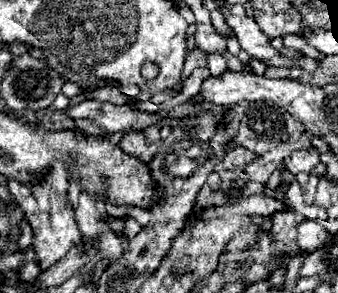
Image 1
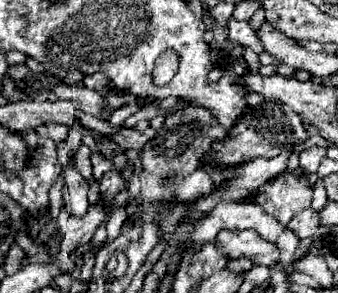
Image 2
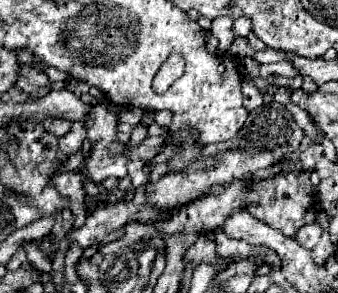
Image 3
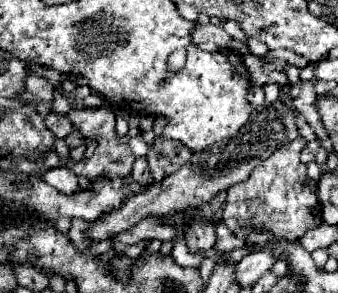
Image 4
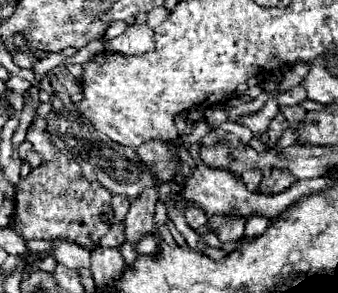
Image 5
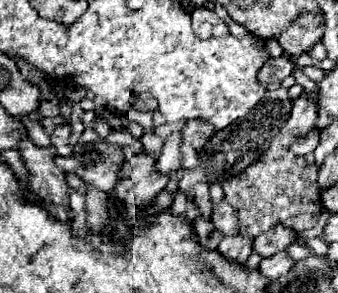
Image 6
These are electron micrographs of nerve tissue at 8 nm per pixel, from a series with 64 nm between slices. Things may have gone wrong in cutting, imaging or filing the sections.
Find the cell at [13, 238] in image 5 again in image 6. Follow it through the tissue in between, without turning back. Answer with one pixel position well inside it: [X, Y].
[337, 229]

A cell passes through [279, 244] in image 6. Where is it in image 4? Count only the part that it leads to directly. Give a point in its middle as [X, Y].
[251, 268]

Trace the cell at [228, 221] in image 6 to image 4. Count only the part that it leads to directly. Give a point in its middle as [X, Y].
[226, 243]

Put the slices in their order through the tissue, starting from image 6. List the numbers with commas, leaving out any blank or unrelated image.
6, 5, 4, 3, 2, 1

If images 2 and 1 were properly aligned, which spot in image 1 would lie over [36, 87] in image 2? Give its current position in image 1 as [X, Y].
[44, 87]

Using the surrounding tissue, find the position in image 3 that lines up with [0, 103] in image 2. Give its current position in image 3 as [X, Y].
[2, 98]

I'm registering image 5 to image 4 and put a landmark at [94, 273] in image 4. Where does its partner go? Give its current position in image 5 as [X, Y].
[243, 272]

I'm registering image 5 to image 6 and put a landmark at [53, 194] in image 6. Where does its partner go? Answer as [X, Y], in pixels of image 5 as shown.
[277, 186]

